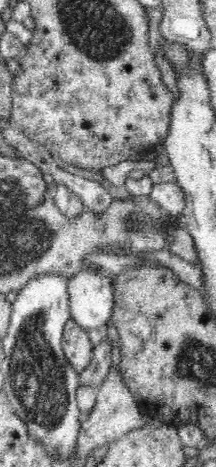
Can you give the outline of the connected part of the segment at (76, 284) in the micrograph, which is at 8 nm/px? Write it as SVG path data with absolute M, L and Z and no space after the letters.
M82 269L78 274L68 277L69 319L82 330L90 332L91 329L106 326L114 306L111 275Z

